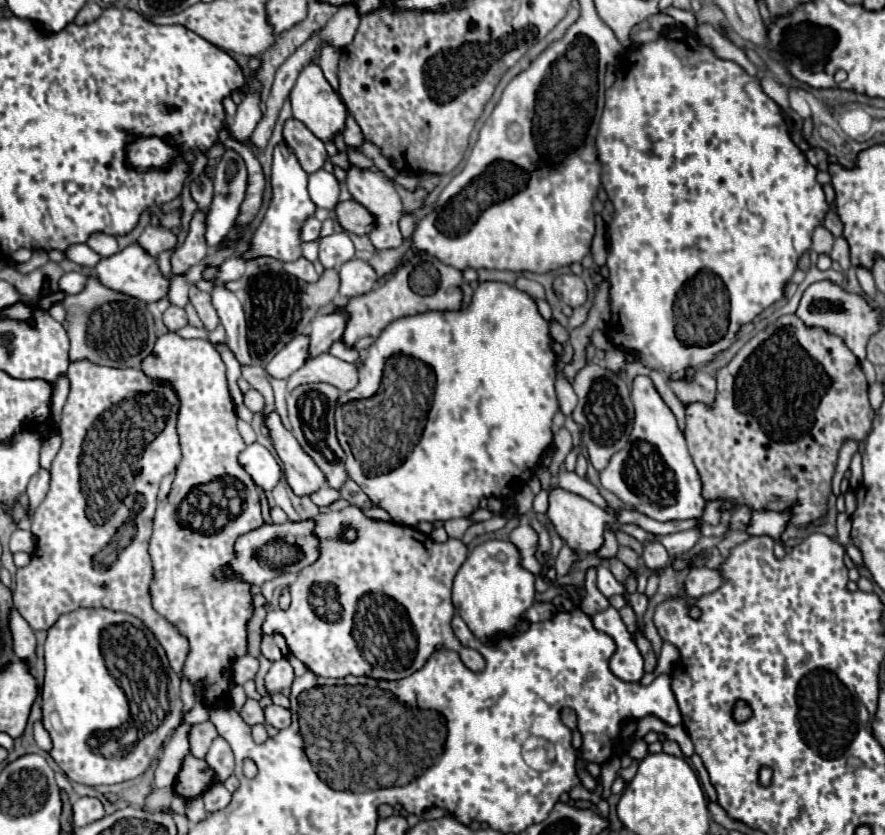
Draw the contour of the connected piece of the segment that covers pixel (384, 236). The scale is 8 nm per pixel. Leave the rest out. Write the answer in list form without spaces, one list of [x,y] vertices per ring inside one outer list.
[[[353,166],[351,170],[347,170],[347,188],[353,196],[355,202],[359,202],[361,206],[367,208],[367,212],[375,218],[375,226],[369,232],[369,238],[373,242],[373,246],[377,250],[389,250],[389,248],[399,248],[403,244],[403,236],[399,230],[399,220],[405,214],[401,198],[393,186],[393,182],[389,182],[389,178],[385,178],[381,172],[369,172],[369,170],[361,170],[357,166]]]

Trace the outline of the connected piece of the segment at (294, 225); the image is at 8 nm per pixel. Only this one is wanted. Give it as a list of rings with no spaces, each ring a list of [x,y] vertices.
[[[283,142],[277,144],[275,152],[273,152],[271,190],[273,190],[271,204],[269,204],[261,224],[253,232],[249,250],[243,254],[243,260],[253,260],[253,258],[259,258],[259,256],[265,256],[265,258],[275,258],[279,262],[293,262],[301,256],[299,230],[301,230],[303,222],[309,216],[313,216],[317,206],[311,202],[311,198],[307,194],[307,174],[299,166],[291,148],[287,148]]]

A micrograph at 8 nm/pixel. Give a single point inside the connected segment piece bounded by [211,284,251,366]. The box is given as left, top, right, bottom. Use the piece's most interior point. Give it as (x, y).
(232, 316)

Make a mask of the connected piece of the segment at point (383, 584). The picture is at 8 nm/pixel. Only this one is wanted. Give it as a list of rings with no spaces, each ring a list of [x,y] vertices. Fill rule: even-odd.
[[[345,506],[337,510],[337,524],[329,528],[329,536],[319,536],[317,550],[319,558],[311,566],[303,568],[297,580],[289,586],[289,610],[271,610],[263,624],[265,634],[281,632],[291,654],[311,672],[325,678],[345,678],[351,674],[371,676],[377,680],[399,680],[417,672],[439,646],[458,653],[464,651],[463,663],[474,672],[483,670],[485,660],[481,654],[463,647],[451,630],[451,618],[455,614],[451,604],[451,586],[467,556],[467,548],[461,540],[449,538],[447,542],[437,544],[429,534],[415,528],[371,520],[359,508]],[[349,526],[357,532],[355,540],[347,540],[343,536]]]

